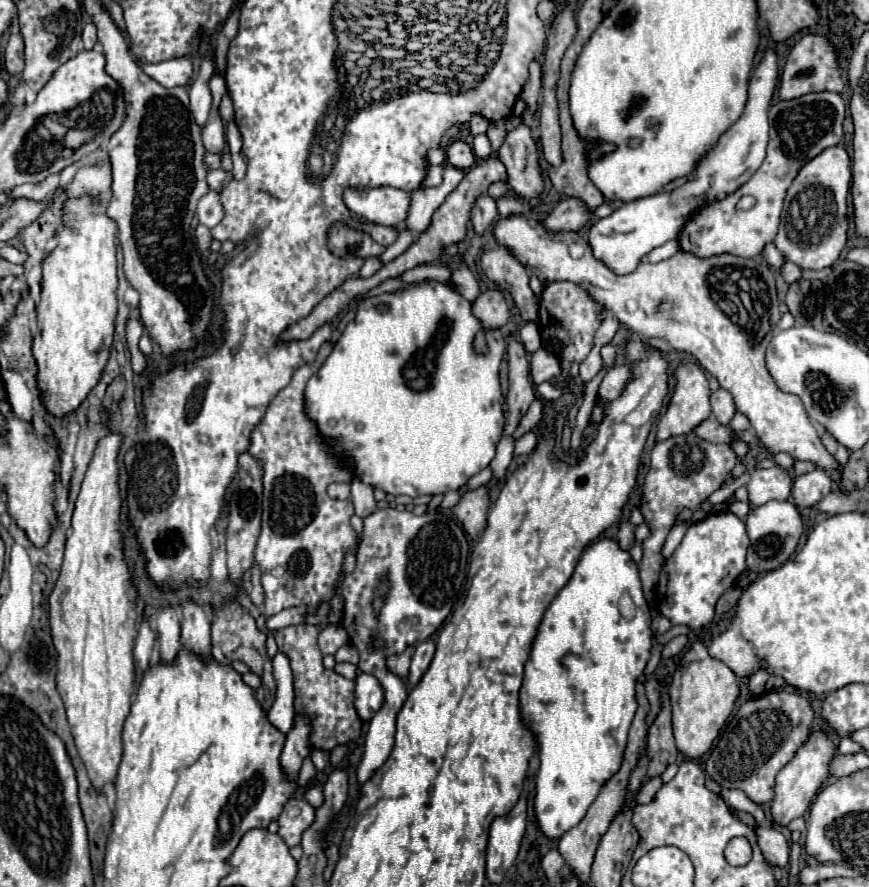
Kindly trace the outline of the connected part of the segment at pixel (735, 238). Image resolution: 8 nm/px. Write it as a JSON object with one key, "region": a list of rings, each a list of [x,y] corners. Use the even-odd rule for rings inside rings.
{"region":[[[821,91],[807,93],[803,97],[791,101],[779,101],[771,105],[769,119],[769,145],[767,157],[755,175],[739,187],[729,197],[709,203],[699,209],[683,227],[679,235],[679,243],[683,251],[689,251],[697,257],[713,257],[721,253],[737,255],[737,257],[757,257],[767,243],[773,243],[779,227],[779,213],[783,209],[783,199],[799,169],[823,153],[827,147],[839,145],[843,141],[843,117],[845,103],[839,93]],[[779,129],[781,129],[781,149],[779,149]],[[743,195],[753,195],[757,199],[755,207],[749,211],[739,211],[735,205]]]}

